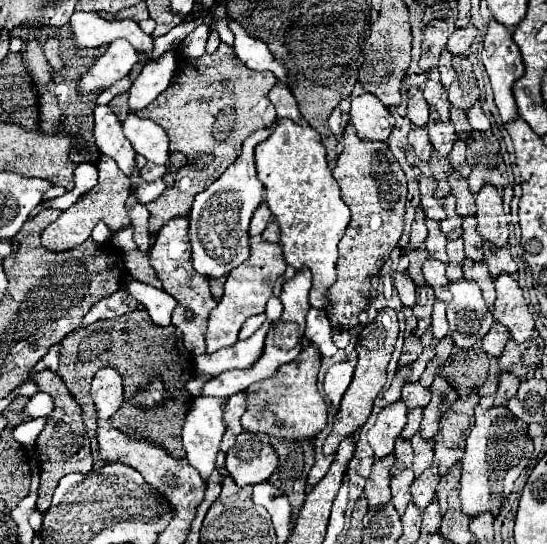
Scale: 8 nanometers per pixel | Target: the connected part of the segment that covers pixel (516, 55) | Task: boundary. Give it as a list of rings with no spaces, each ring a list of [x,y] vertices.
[[[495,19],[487,27],[481,59],[491,79],[495,105],[501,113],[503,123],[507,123],[507,119],[515,119],[517,115],[517,105],[515,105],[511,87],[513,87],[513,81],[525,73],[525,69],[521,61],[521,51],[513,41],[511,31]]]

